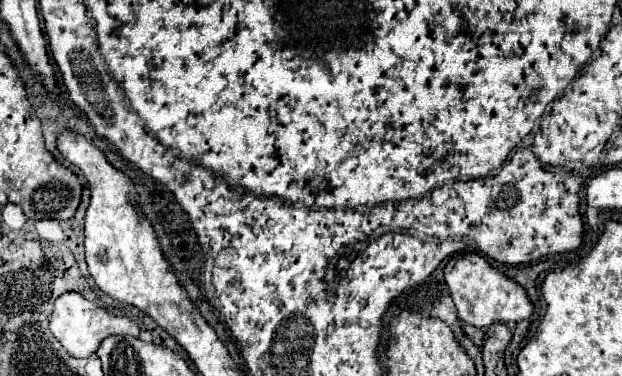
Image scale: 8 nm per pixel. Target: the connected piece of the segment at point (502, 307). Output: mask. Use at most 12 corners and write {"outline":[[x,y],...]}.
{"outline":[[479,254],[445,269],[459,319],[529,319],[525,289]]}

